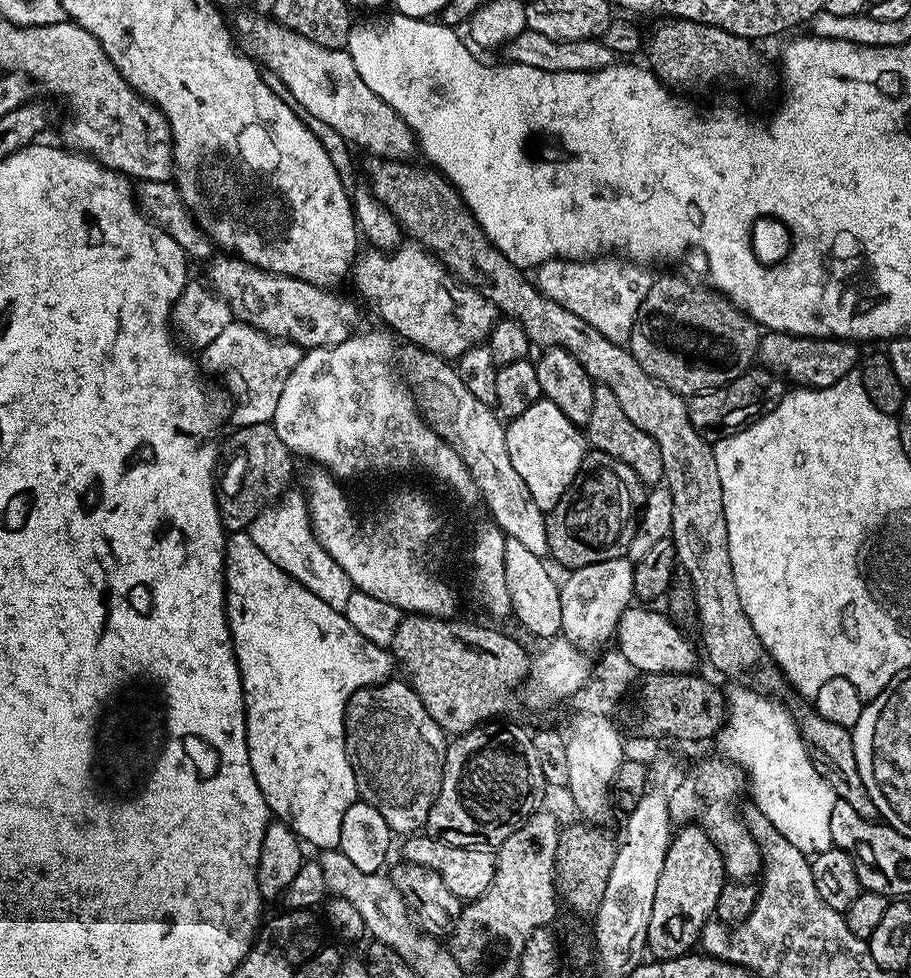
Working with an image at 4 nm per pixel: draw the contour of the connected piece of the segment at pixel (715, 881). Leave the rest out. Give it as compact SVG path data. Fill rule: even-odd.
M699 826L681 827L668 843L666 862L662 862L654 910L650 910L647 951L651 955L653 952L656 960L689 955L697 947L700 931L715 913L725 883L724 859L718 846Z

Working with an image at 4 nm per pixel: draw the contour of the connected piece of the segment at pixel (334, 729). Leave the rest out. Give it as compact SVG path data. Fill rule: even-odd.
M247 531L233 532L227 537L224 545L224 591L226 593L226 607L228 609L228 629L232 632L232 648L236 651L236 664L240 667L240 680L244 684L244 707L250 710L250 716L256 720L280 720L283 716L288 716L288 728L255 728L255 726L248 729L248 756L250 757L250 766L252 767L252 773L254 778L258 782L258 786L262 790L262 794L266 798L268 803L269 813L273 817L279 818L283 823L287 824L297 837L305 845L313 844L316 850L336 850L339 849L339 834L342 831L342 818L346 814L346 810L351 806L358 798L356 791L356 774L351 762L348 761L348 753L344 751L344 711L346 710L346 702L350 698L352 692L357 692L360 688L368 688L372 684L383 684L385 680L389 679L393 675L392 664L394 668L394 660L391 655L385 649L374 646L370 642L366 642L366 638L362 638L362 634L358 634L358 630L354 630L354 626L350 626L350 622L345 618L343 611L339 608L331 608L326 606L326 602L322 602L322 598L318 598L318 594L314 594L306 586L302 586L294 579L290 574L286 574L278 566L274 566L274 562L270 562L270 558L266 558L266 554L262 554L262 550L258 550L258 546L254 546L254 542L248 537Z

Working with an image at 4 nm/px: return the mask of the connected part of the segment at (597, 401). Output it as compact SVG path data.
M596 384L594 390L594 410L590 412L590 422L586 426L586 440L597 452L605 452L609 461L617 465L625 464L644 486L656 486L664 479L664 467L662 466L662 450L658 450L658 442L650 438L630 418L626 418L626 410L622 410L614 390L605 384Z

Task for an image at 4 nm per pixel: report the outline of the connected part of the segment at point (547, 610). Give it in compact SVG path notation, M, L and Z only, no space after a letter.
M505 539L506 546L506 590L510 590L512 616L532 636L541 636L548 642L561 635L562 598L558 580L548 573L545 557L532 553L522 542Z

